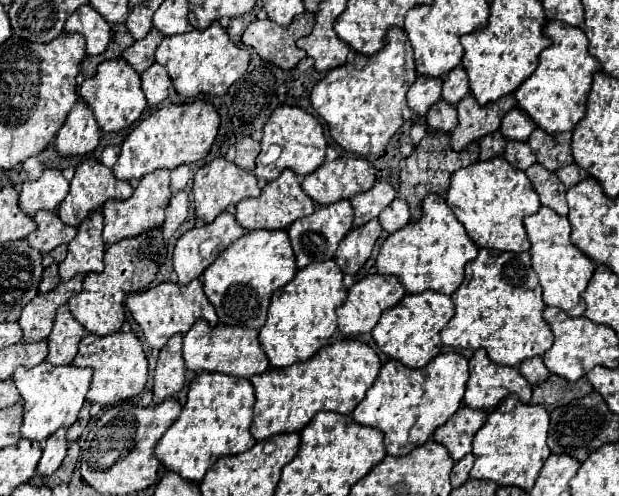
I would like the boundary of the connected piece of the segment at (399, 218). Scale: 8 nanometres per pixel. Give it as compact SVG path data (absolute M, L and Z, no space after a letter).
M396 197L388 207L384 207L384 211L378 215L378 221L382 225L382 229L386 229L388 233L394 233L398 229L402 229L410 219L408 213L408 205L402 197Z

